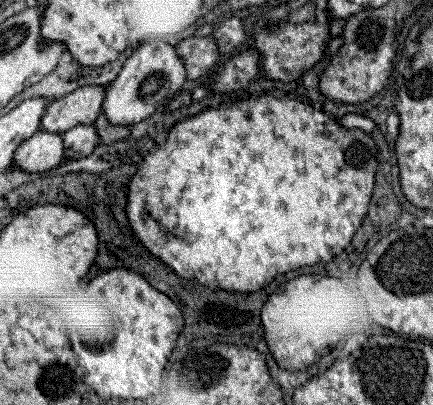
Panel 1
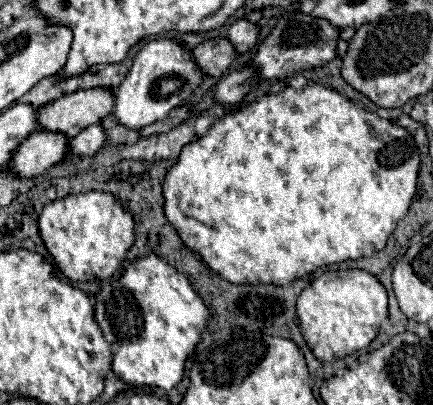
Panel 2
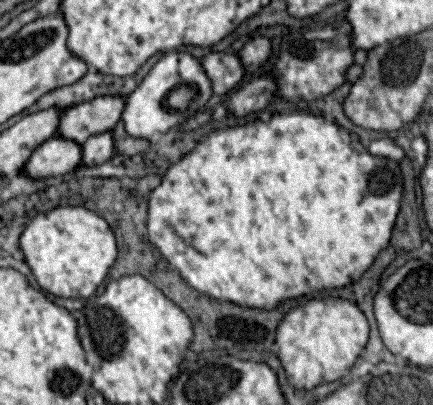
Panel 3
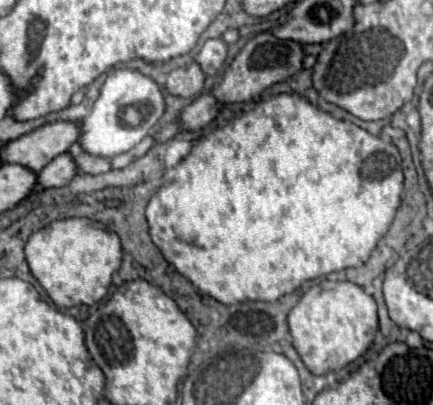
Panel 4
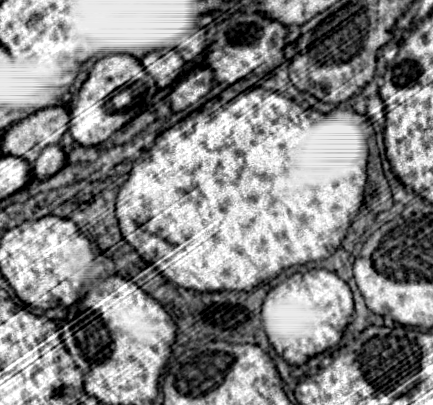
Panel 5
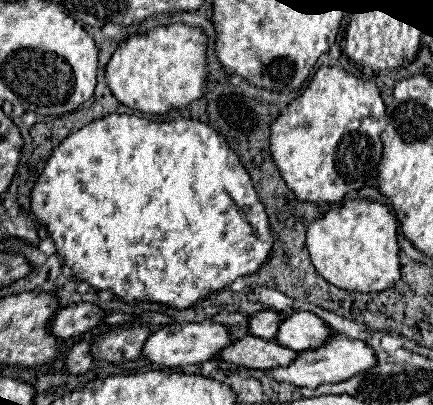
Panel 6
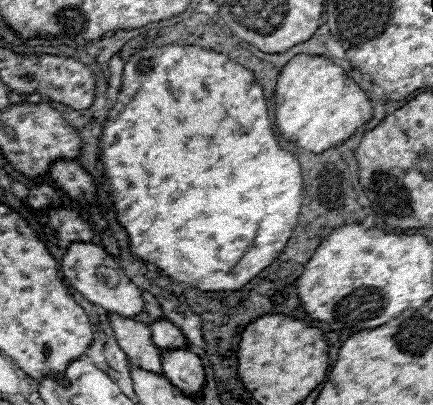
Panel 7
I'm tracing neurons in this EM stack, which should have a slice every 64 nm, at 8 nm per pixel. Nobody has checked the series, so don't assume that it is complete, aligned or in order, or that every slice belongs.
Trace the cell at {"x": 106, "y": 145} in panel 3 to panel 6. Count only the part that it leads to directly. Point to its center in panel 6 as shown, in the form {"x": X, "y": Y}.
{"x": 264, "y": 325}

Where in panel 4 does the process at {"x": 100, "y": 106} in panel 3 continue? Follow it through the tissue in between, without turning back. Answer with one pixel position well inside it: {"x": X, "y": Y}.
{"x": 34, "y": 150}

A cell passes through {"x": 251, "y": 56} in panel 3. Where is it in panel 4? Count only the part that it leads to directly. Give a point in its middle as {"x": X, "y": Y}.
{"x": 213, "y": 56}

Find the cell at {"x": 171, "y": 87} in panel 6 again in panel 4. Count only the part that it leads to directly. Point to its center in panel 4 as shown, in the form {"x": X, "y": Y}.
{"x": 333, "y": 324}

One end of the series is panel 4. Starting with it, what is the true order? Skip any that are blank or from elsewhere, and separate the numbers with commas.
4, 2, 5, 3, 1, 7, 6

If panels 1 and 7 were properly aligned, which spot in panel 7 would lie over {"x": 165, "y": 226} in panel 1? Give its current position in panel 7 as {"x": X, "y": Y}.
{"x": 244, "y": 249}

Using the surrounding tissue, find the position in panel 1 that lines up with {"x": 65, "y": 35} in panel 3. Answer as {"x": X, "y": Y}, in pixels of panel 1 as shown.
{"x": 31, "y": 34}

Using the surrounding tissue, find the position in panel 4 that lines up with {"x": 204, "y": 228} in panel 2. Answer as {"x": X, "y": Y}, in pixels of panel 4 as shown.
{"x": 188, "y": 249}

